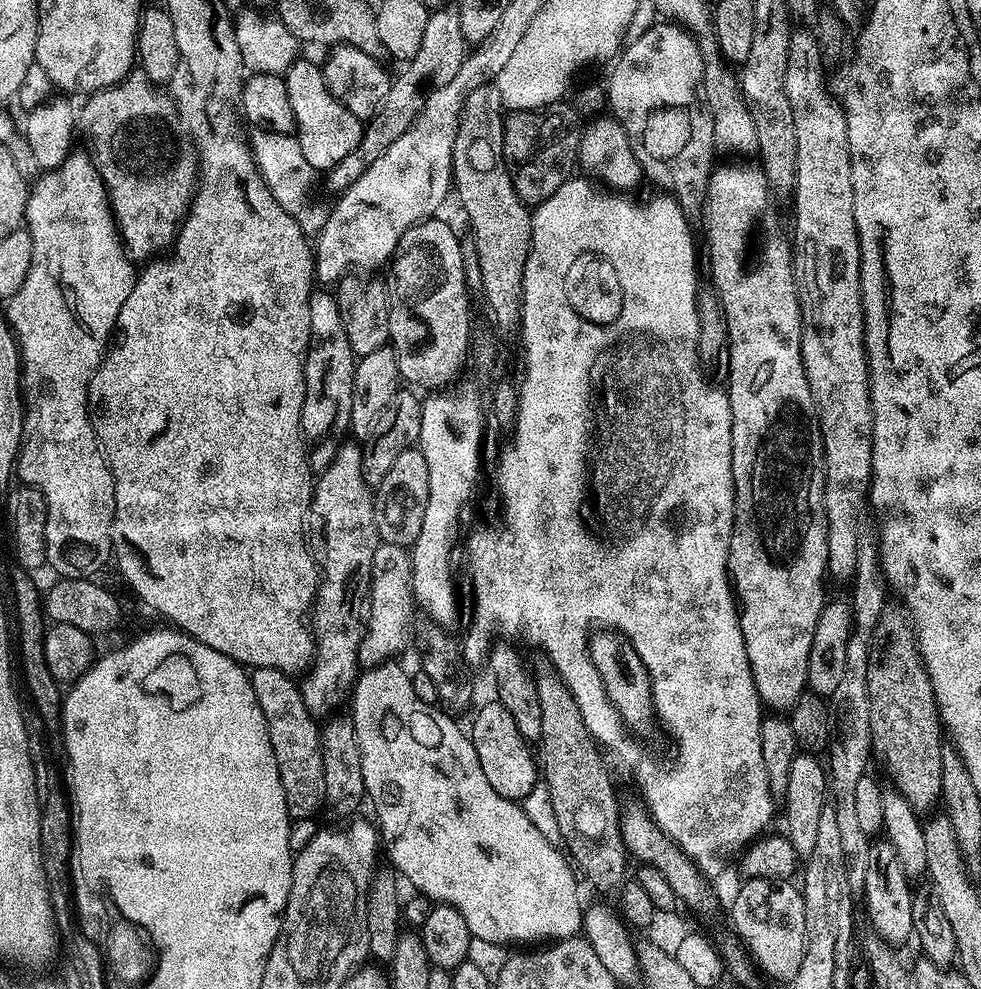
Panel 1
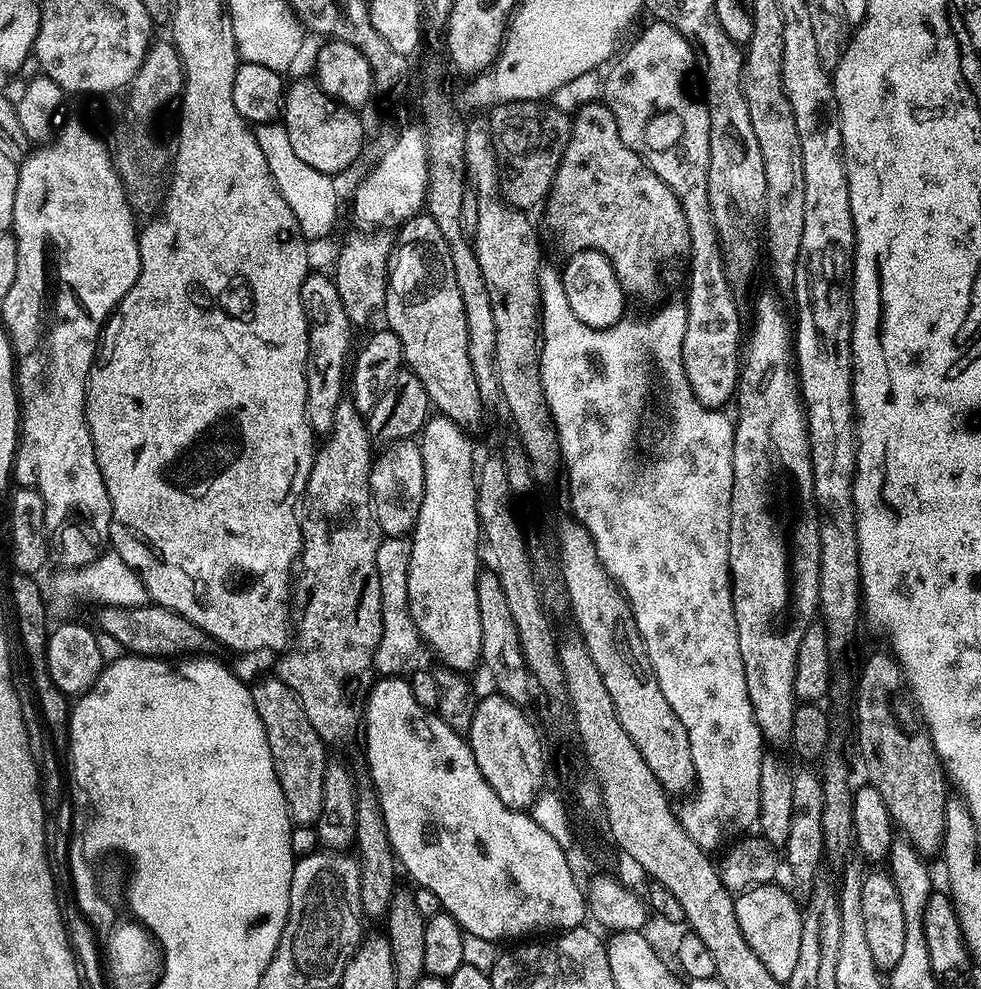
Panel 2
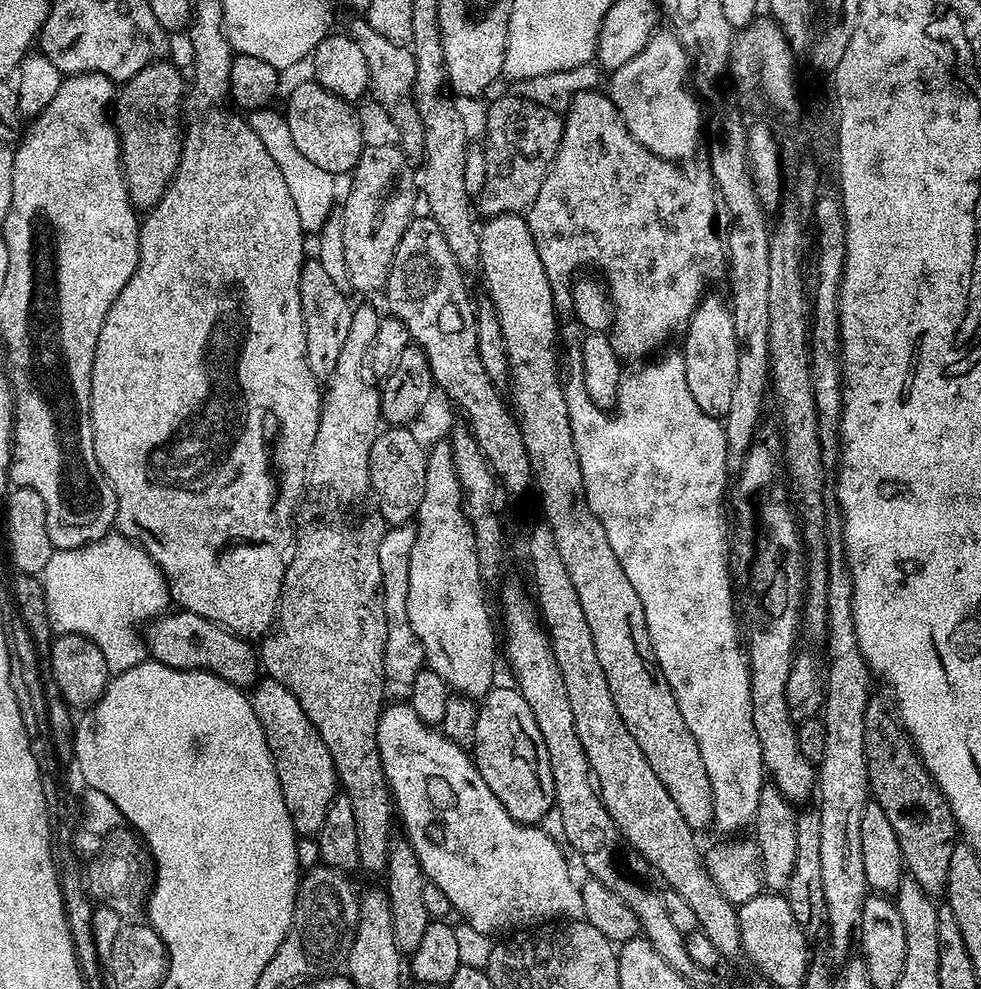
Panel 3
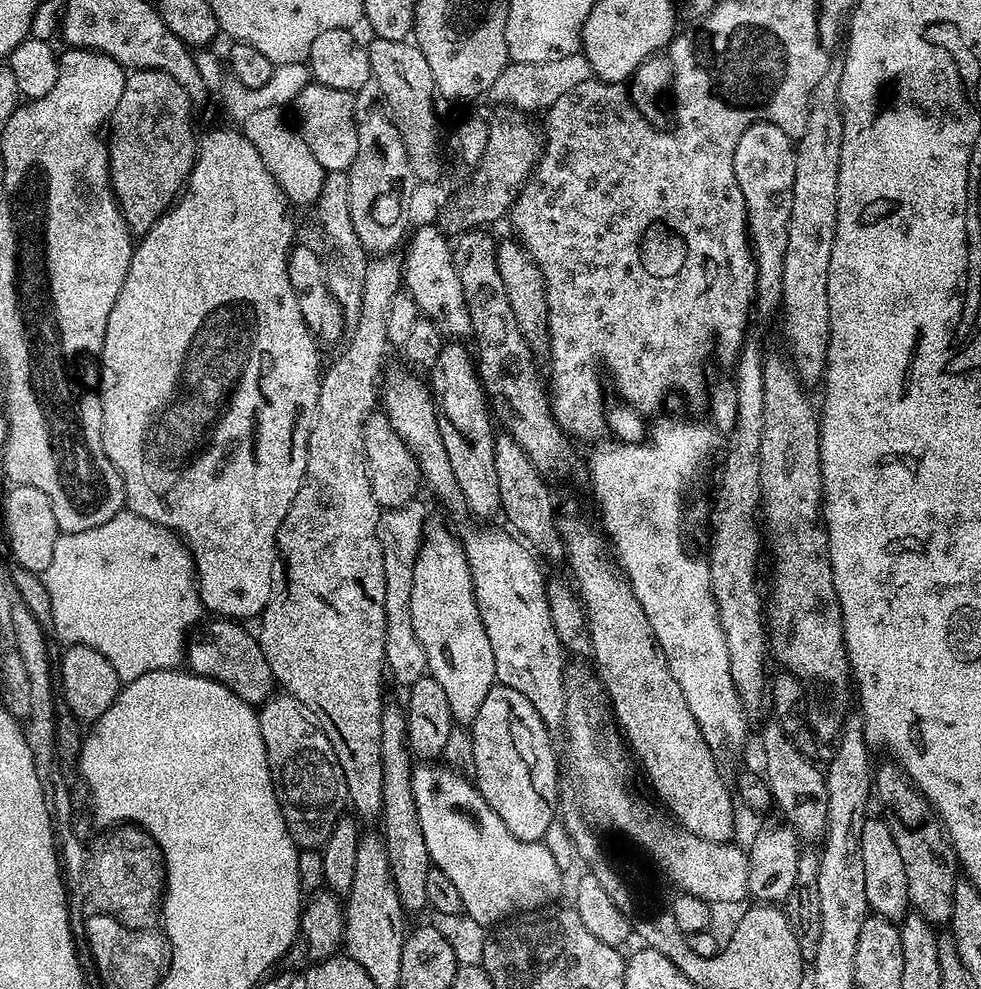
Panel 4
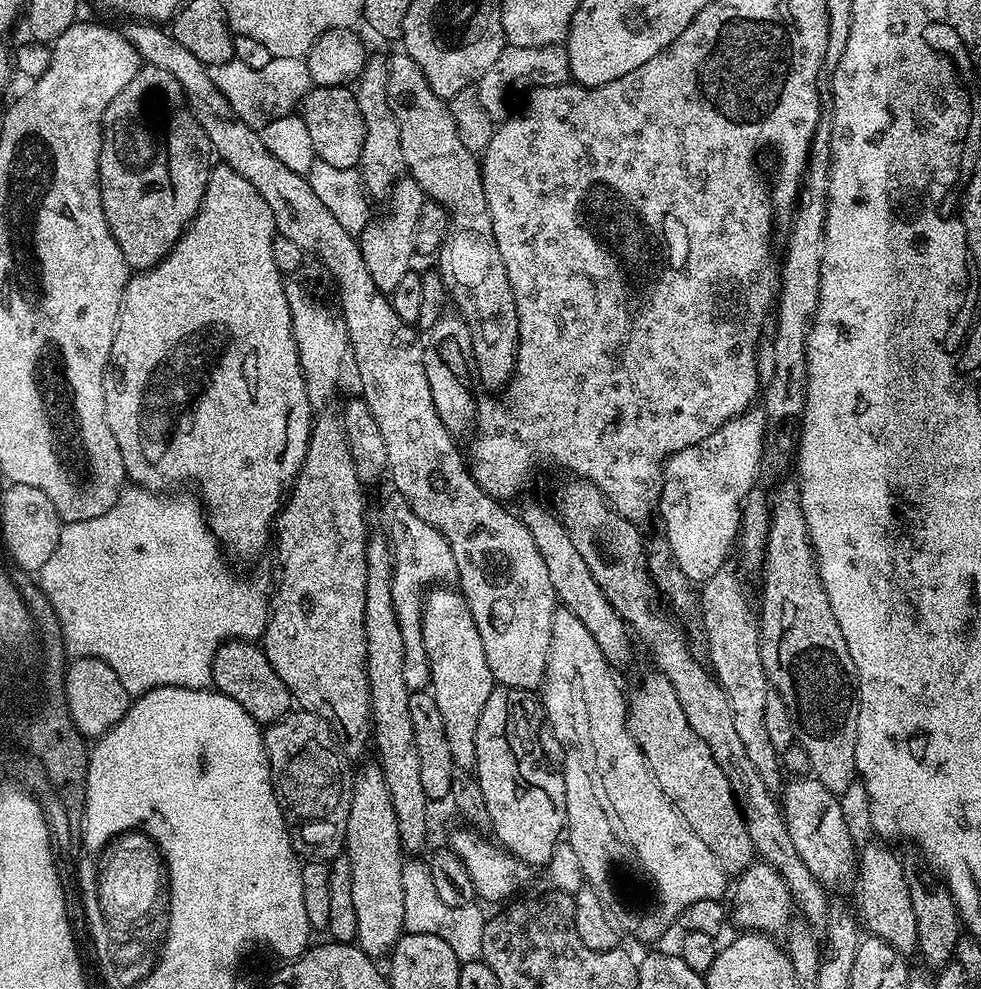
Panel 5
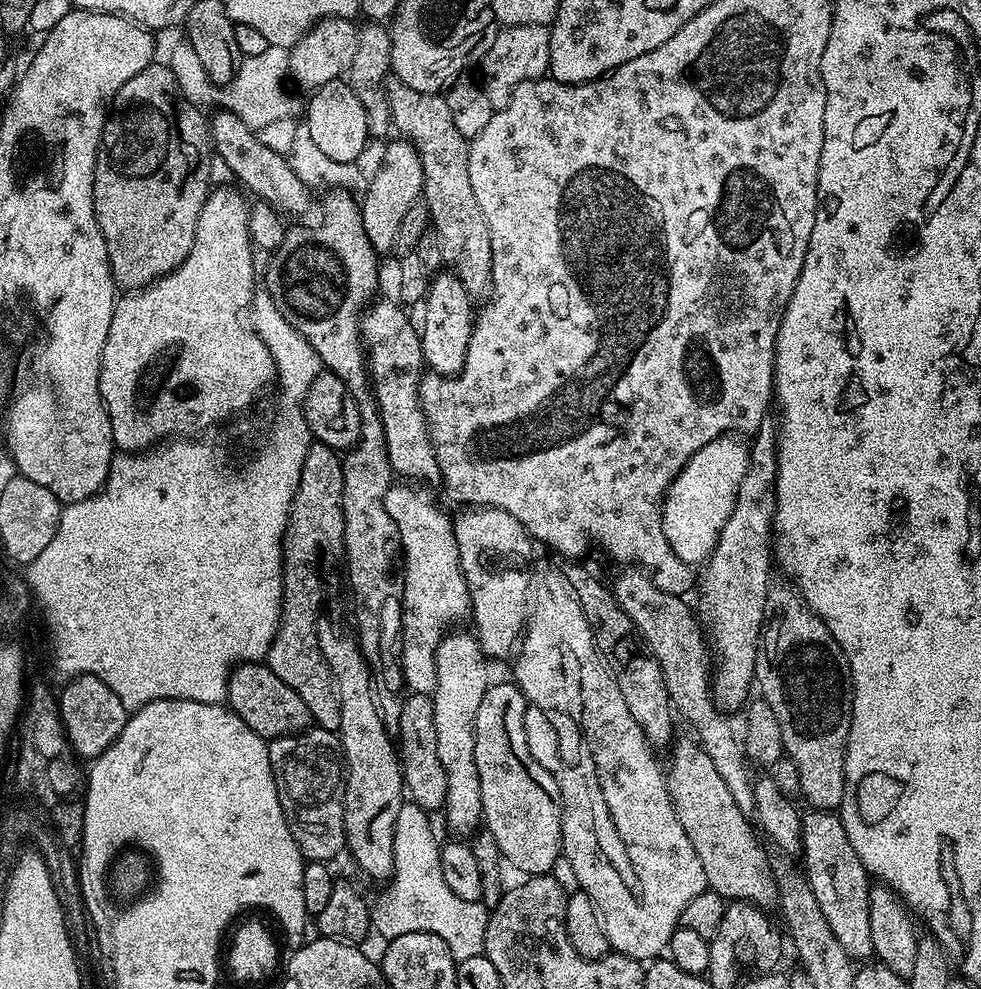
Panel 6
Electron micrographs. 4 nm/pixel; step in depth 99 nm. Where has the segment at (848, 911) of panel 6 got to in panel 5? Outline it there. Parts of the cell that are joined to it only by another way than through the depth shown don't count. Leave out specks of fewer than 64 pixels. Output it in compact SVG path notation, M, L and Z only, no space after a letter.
M792 778L782 788L782 811L790 839L810 874L814 874L816 881L828 890L853 879L858 859L858 844L852 841L840 800L837 793L826 790L826 786L815 778Z

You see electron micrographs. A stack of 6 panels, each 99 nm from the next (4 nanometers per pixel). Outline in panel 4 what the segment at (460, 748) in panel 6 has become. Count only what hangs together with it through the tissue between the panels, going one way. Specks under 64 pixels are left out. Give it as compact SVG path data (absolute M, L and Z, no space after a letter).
M429 523L424 529L424 543L414 562L410 622L414 622L414 634L418 634L418 642L426 650L427 675L435 678L446 693L453 721L460 726L471 725L482 702L486 702L486 694L497 683L494 652L490 650L490 638L486 638L486 626L482 626L478 614L464 545L457 533L444 524Z

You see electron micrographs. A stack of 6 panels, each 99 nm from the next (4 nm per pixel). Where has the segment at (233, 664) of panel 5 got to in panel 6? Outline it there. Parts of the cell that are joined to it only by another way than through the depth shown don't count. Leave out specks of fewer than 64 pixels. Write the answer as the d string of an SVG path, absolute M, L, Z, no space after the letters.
M253 662L237 664L228 676L227 707L238 713L242 722L254 730L265 742L276 740L280 736L293 736L295 732L305 731L313 723L310 710L306 710L306 702L268 668L267 663Z

